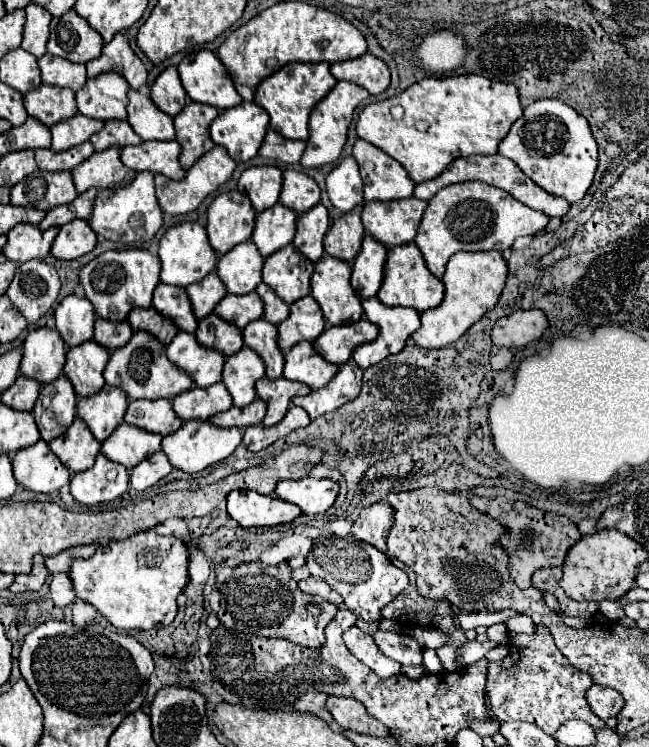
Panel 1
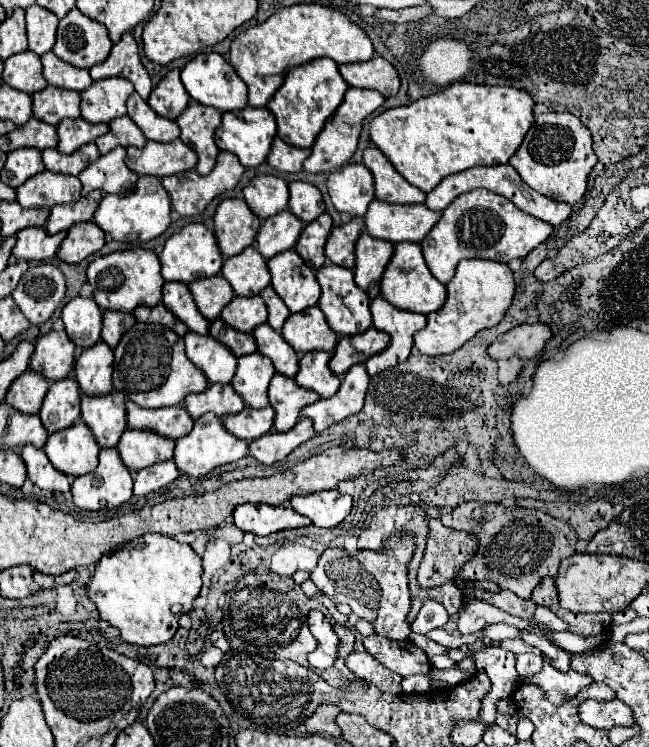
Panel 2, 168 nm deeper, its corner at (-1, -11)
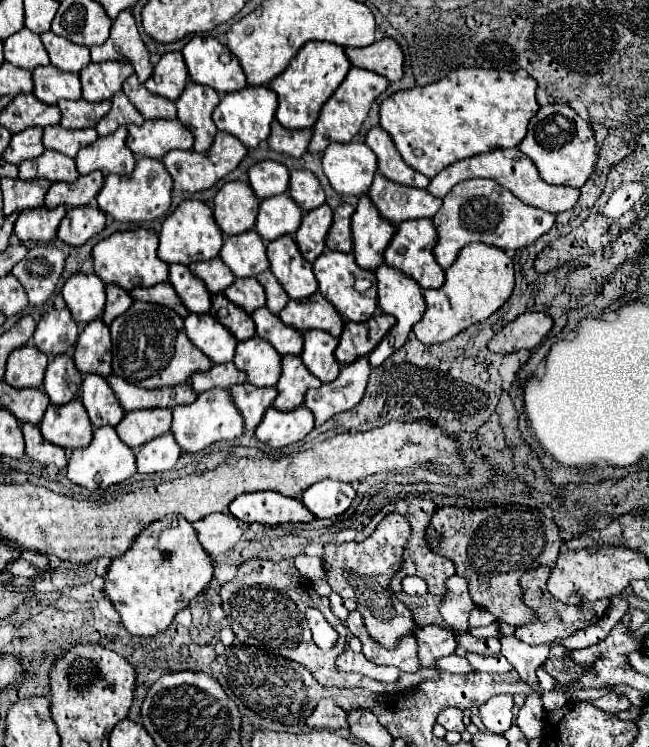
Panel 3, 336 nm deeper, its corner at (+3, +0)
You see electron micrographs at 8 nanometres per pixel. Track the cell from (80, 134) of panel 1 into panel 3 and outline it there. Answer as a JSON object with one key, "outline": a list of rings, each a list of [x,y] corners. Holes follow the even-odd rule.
{"outline":[[[61,99],[59,103],[61,109],[61,127],[65,129],[85,129],[85,127],[95,127],[99,119],[105,117],[111,109],[111,101],[99,101],[99,103],[89,103],[85,99],[77,101],[67,101]]]}

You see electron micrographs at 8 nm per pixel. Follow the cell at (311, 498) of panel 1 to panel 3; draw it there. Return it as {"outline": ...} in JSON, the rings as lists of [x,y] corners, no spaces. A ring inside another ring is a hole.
{"outline":[[[319,481],[303,493],[305,507],[319,519],[331,519],[345,513],[355,497],[355,491],[349,483],[343,481]]]}

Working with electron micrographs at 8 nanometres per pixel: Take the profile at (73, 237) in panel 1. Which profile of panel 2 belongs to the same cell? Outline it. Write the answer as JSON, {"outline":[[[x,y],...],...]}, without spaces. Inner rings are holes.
{"outline":[[[85,222],[77,224],[67,232],[67,238],[61,242],[57,258],[67,262],[67,264],[77,264],[83,262],[87,256],[99,252],[105,244],[105,234],[97,224]]]}

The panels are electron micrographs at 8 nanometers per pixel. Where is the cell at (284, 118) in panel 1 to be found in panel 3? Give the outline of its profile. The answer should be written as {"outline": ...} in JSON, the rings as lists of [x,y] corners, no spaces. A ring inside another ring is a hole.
{"outline":[[[309,41],[305,47],[299,49],[297,57],[291,59],[287,69],[269,83],[269,87],[273,87],[279,97],[279,107],[275,113],[277,121],[287,129],[313,127],[323,103],[333,95],[333,91],[345,79],[349,69],[351,61],[345,55],[343,47],[327,41]]]}

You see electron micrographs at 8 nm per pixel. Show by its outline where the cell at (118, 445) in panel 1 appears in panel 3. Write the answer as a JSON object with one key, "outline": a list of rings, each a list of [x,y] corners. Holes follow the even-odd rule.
{"outline":[[[155,407],[155,409],[141,409],[129,411],[115,427],[117,435],[123,443],[131,449],[139,449],[147,441],[165,435],[171,429],[171,409],[169,407]]]}

